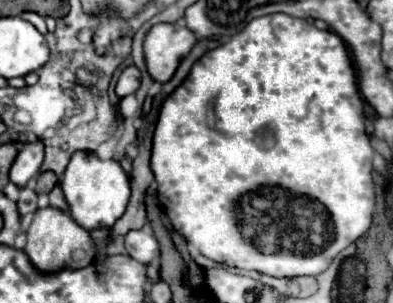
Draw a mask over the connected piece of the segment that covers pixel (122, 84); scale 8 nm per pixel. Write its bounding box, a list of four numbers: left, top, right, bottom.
[115,66,141,98]

